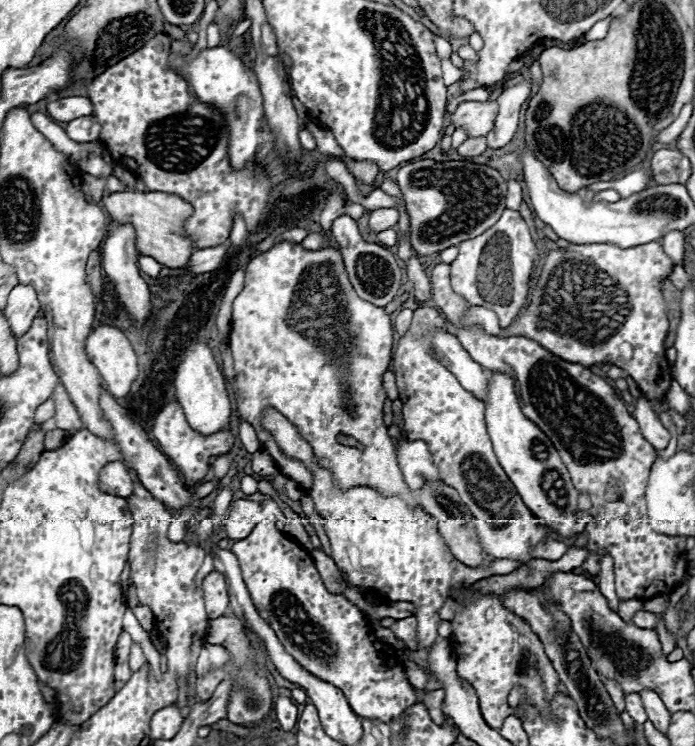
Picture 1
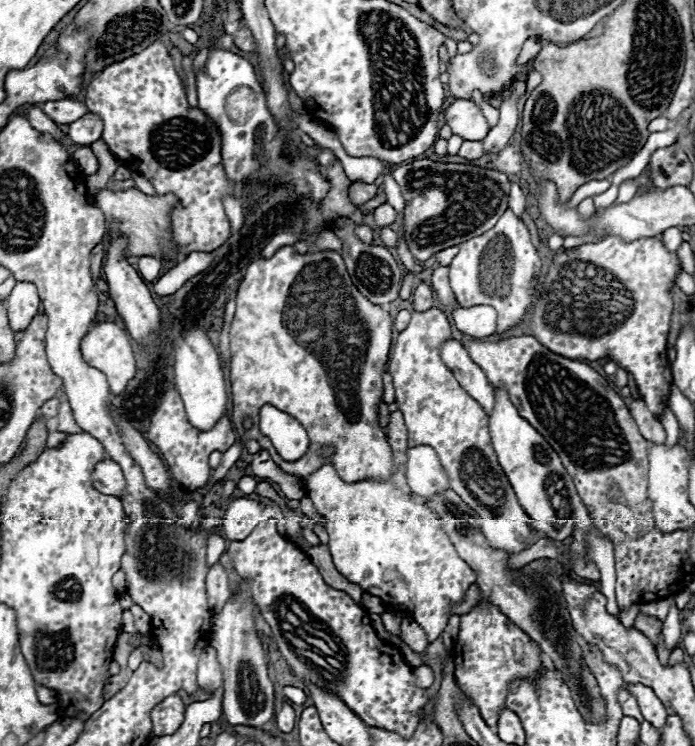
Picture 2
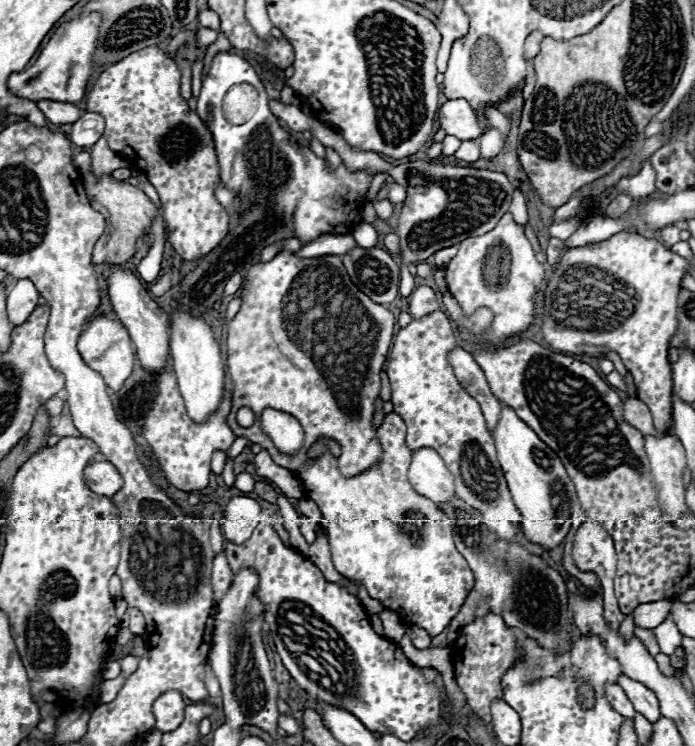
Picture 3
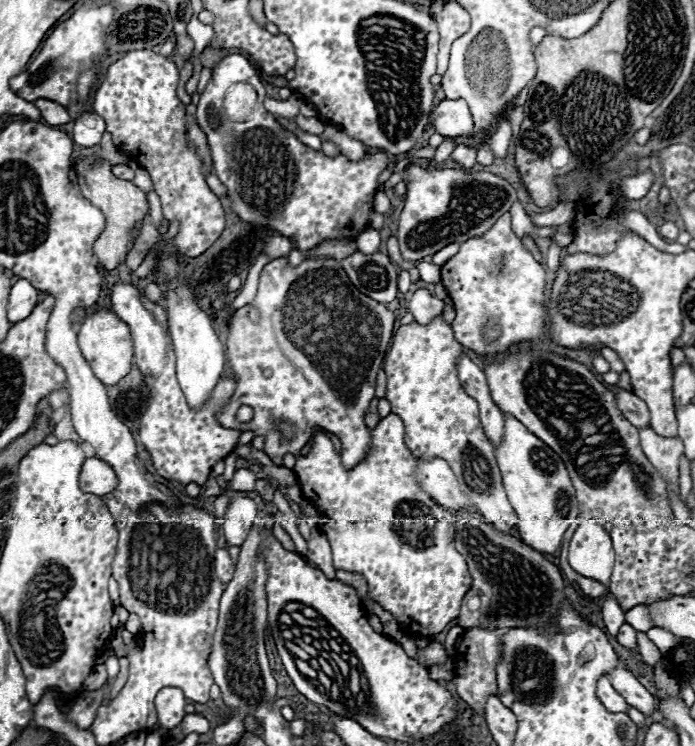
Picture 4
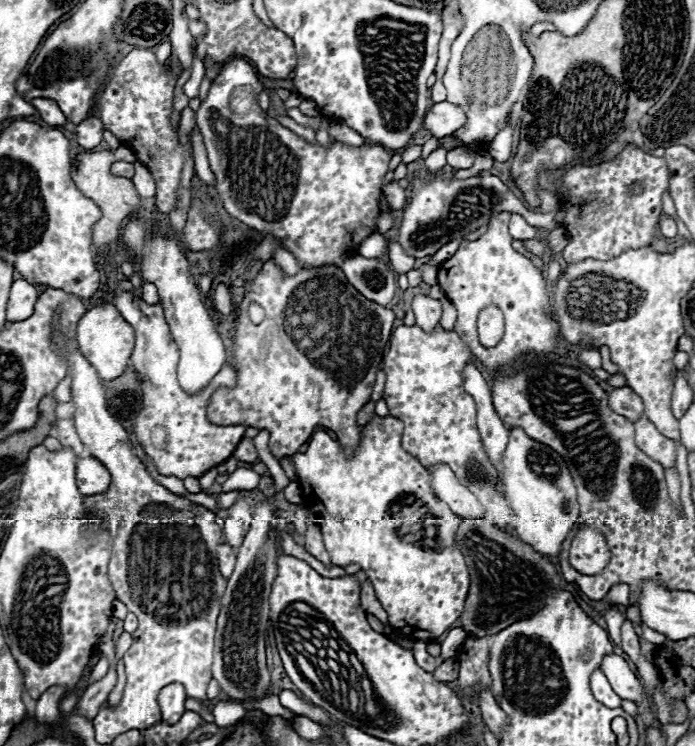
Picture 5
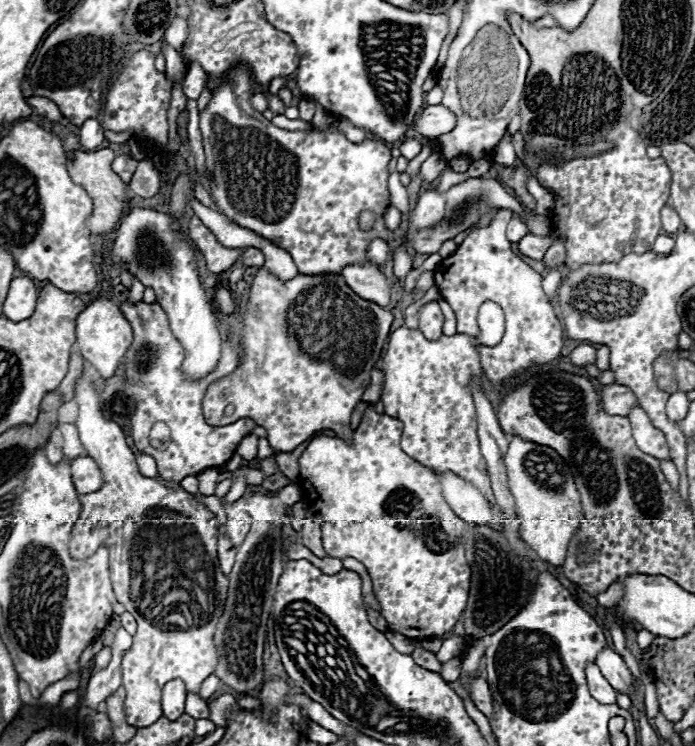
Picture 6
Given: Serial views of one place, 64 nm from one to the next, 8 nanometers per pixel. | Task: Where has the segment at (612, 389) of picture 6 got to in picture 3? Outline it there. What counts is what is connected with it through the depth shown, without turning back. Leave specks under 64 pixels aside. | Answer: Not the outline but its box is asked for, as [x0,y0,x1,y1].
[624,398,664,438]

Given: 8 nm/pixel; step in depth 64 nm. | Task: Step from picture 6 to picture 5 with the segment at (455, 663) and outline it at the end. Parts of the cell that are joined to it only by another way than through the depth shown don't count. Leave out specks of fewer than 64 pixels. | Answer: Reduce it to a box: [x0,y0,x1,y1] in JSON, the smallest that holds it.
[433,657,459,682]

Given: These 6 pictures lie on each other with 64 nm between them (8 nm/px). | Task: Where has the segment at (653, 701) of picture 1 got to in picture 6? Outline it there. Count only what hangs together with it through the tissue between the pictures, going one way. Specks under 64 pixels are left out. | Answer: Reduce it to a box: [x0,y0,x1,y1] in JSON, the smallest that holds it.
[596,648,634,696]

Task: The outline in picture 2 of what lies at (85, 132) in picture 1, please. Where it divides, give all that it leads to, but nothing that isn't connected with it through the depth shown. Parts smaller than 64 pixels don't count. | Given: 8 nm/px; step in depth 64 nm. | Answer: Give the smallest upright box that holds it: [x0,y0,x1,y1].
[68,114,102,146]

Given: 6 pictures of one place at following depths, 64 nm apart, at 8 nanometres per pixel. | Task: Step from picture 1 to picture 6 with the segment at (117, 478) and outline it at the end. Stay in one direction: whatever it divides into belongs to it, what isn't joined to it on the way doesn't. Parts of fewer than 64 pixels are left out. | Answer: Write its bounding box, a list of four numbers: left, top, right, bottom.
[70,456,104,494]

